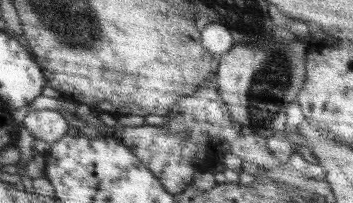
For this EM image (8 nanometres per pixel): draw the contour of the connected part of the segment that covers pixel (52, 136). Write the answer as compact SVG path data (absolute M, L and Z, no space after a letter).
M52 109L31 110L24 117L23 126L37 139L55 144L69 130L69 117L63 112Z

